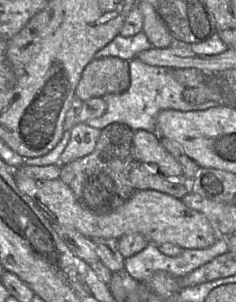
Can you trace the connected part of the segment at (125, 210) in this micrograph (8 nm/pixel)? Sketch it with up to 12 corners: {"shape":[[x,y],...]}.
{"shape":[[17,177],[50,221],[92,238],[141,233],[156,245],[219,235],[181,199],[135,190],[99,215],[60,179]]}

